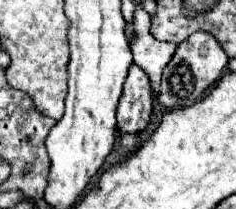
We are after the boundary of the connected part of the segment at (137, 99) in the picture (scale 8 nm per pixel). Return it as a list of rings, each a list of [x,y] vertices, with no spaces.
[[[133,63],[117,107],[119,133],[139,131],[139,119],[149,119],[149,111],[153,111],[153,99],[155,93],[151,87],[151,79],[139,65]]]

